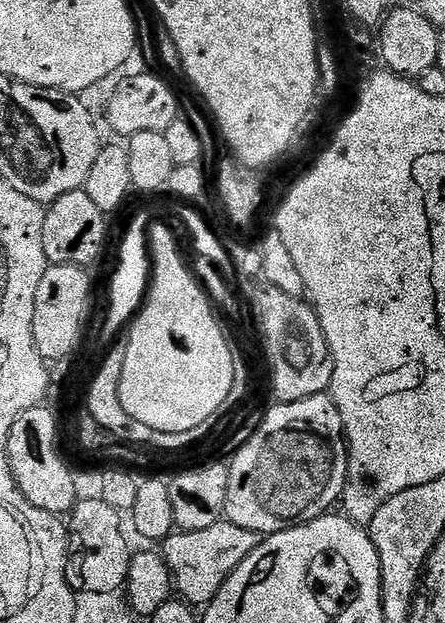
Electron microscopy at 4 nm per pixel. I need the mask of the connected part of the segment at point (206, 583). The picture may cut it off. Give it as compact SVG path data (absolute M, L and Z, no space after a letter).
M228 518L215 522L215 526L207 526L207 530L174 531L163 541L163 555L173 576L176 595L193 606L210 604L223 582L231 578L233 571L257 549L258 543L258 533L243 530L243 526L235 526Z

